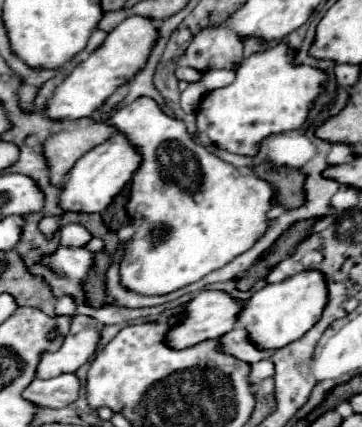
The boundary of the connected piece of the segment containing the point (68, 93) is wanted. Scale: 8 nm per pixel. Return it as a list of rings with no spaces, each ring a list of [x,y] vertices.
[[[130,16],[112,32],[108,32],[106,40],[100,48],[96,48],[84,62],[80,62],[54,90],[54,96],[48,106],[48,116],[52,120],[76,120],[94,116],[104,100],[122,84],[128,84],[134,78],[134,72],[146,64],[150,58],[150,48],[154,48],[154,40],[158,40],[160,32],[156,28],[156,20],[150,16]]]

